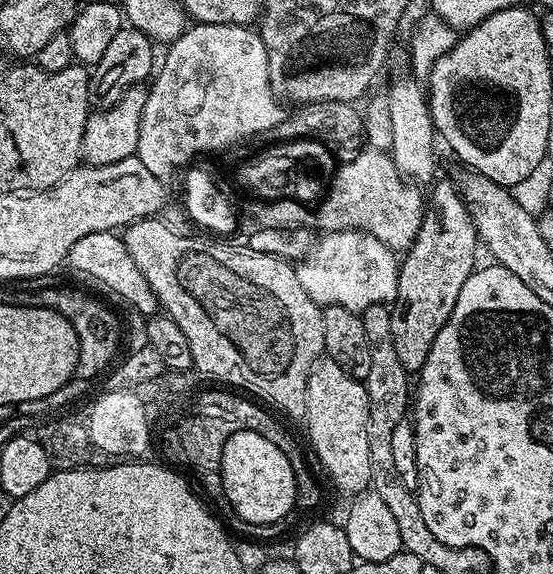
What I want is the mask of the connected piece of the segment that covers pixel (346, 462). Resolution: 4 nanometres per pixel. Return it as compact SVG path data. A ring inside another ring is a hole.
M327 359L317 361L308 373L303 420L308 421L308 441L321 467L344 493L359 495L371 486L370 435L366 435L369 419L370 403L364 383L338 367L338 363Z

